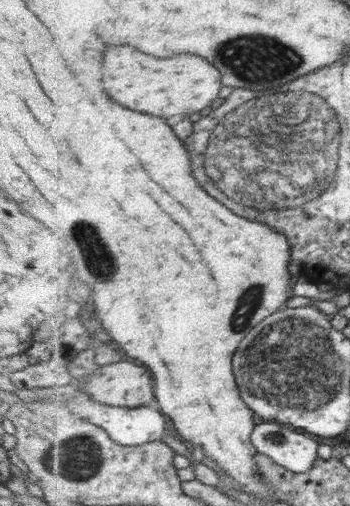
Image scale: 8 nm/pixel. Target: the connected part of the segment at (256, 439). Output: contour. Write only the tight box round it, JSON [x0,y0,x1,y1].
[251,422,319,473]

